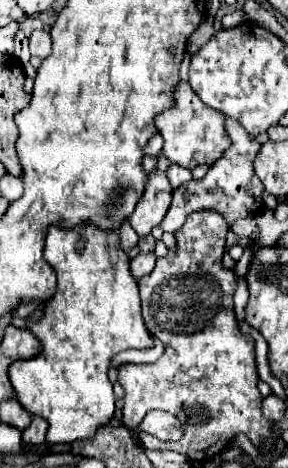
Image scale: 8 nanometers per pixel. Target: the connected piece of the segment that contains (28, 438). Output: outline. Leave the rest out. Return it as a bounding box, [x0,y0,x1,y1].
[23,418,47,446]

